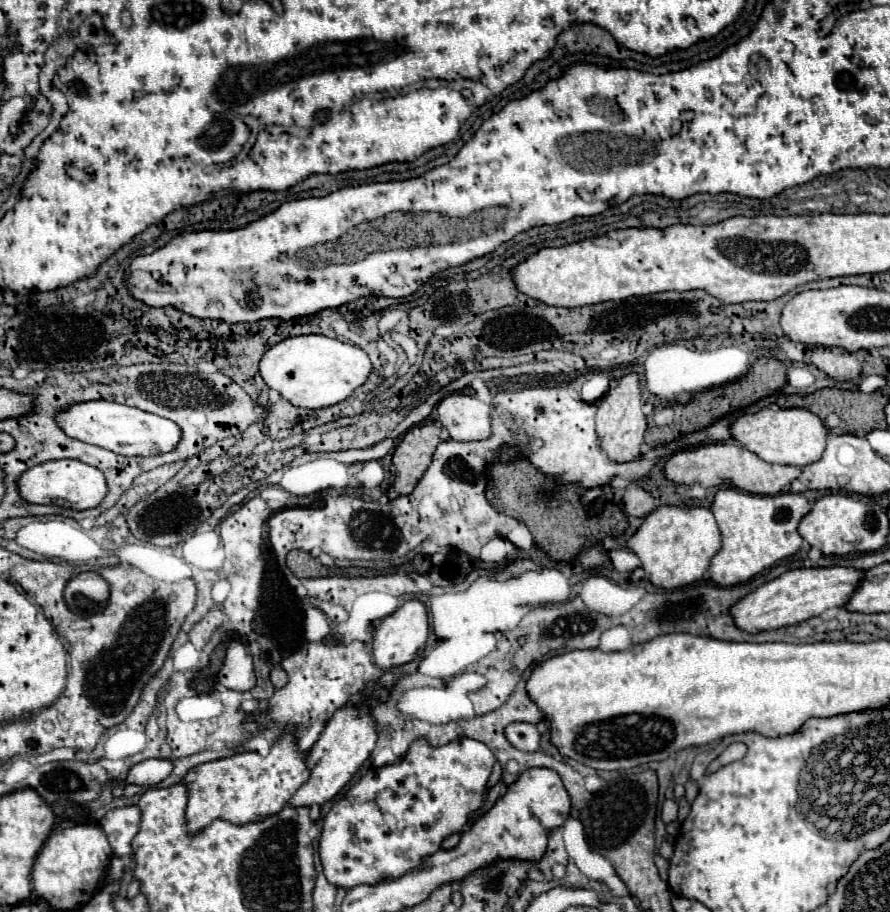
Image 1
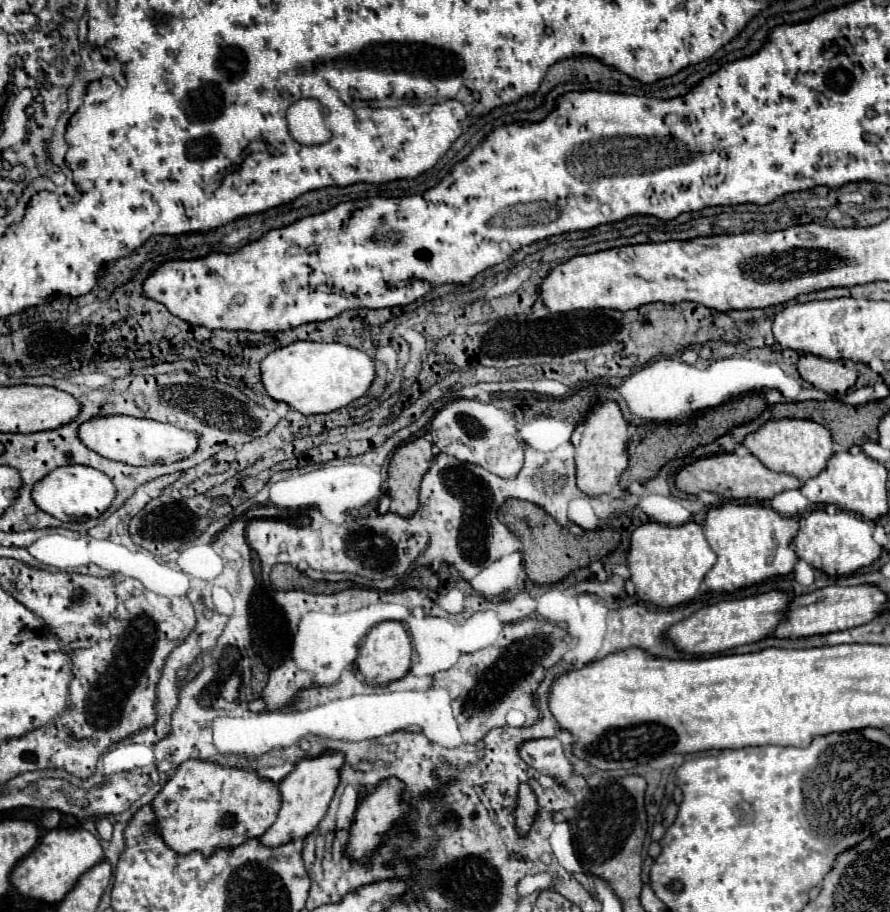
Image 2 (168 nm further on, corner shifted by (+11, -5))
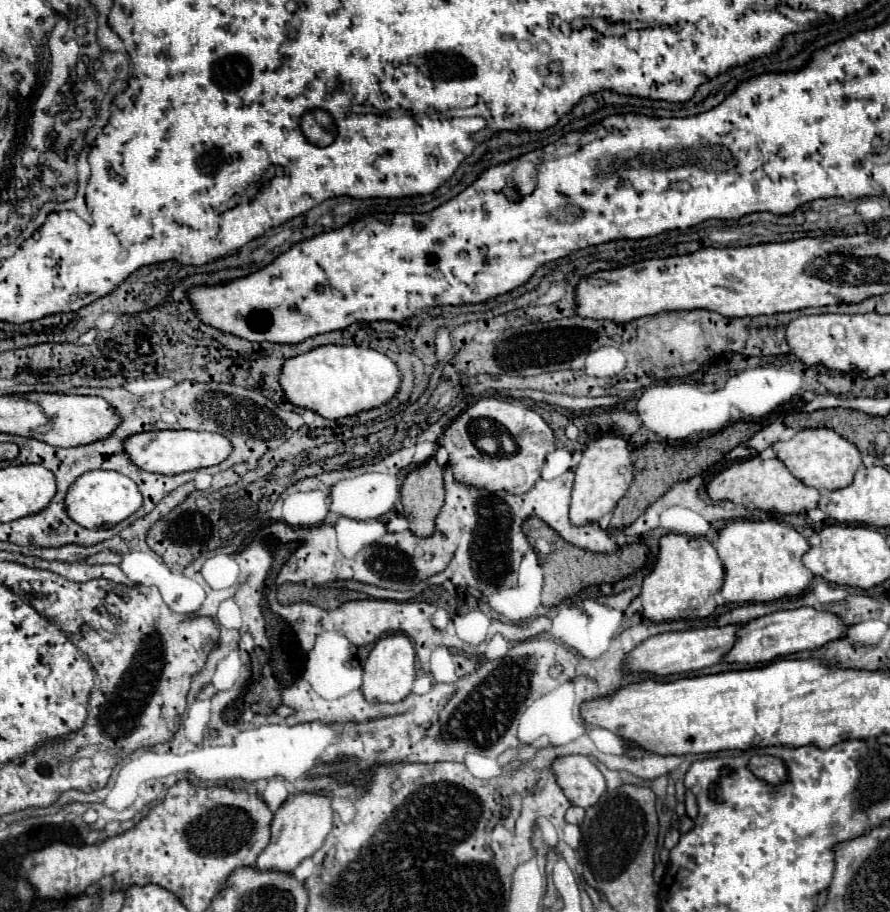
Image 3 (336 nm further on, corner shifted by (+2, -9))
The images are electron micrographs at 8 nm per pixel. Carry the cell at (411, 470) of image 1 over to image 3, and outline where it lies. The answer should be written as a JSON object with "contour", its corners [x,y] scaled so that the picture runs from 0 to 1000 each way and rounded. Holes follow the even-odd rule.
{"contour":[[[482,503],[478,510],[457,521],[451,534],[451,552],[464,587],[487,587],[489,567],[498,556],[498,545],[498,514],[489,508],[489,503]]]}

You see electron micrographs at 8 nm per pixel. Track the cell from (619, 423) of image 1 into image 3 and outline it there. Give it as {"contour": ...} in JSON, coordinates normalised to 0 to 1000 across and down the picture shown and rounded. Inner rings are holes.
{"contour":[[[680,477],[675,481],[664,484],[655,495],[653,508],[646,512],[646,530],[639,556],[642,576],[651,578],[671,573],[678,565],[691,558],[691,554],[704,541],[709,527],[711,527],[711,510],[709,510],[709,495],[702,481],[696,477]]]}

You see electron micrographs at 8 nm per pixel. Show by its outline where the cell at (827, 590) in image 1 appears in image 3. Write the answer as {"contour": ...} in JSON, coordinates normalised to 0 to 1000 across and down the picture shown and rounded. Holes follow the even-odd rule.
{"contour":[[[817,685],[817,688],[797,688],[797,690],[776,690],[776,692],[758,692],[758,694],[743,694],[736,698],[725,701],[718,705],[700,725],[700,734],[707,734],[709,738],[736,738],[740,742],[752,740],[765,740],[785,736],[790,731],[799,731],[810,725],[810,720],[824,709],[826,694],[830,685]]]}

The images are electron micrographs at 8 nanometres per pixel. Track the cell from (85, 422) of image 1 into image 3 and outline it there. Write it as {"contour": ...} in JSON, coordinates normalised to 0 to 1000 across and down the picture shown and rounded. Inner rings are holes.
{"contour":[[[206,470],[206,473],[172,473],[172,475],[158,475],[154,479],[145,479],[145,484],[140,484],[140,495],[145,497],[147,505],[161,516],[199,521],[199,519],[246,510],[260,499],[262,488],[255,479],[246,475],[230,475],[230,473],[226,475],[226,473]]]}

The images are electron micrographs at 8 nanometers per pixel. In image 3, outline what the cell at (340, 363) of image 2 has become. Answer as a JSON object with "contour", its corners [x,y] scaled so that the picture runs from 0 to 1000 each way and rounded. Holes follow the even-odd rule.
{"contour":[[[363,378],[322,394],[316,405],[316,424],[322,440],[367,459],[392,457],[428,446],[448,431],[448,422],[451,409],[433,387],[401,378]]]}

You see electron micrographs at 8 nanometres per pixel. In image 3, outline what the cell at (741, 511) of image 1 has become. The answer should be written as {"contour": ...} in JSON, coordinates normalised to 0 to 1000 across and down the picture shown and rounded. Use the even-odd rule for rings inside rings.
{"contour":[[[871,569],[860,571],[821,571],[808,582],[808,591],[803,593],[803,602],[815,622],[815,639],[810,644],[810,652],[817,661],[864,661],[878,655],[893,655],[909,646],[913,630],[900,617],[900,611],[909,604],[907,591],[891,578],[875,573]]]}

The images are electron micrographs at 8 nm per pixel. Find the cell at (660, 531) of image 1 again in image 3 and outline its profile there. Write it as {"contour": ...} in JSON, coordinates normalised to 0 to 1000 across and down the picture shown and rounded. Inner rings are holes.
{"contour":[[[747,587],[743,589],[743,604],[734,628],[722,635],[720,659],[722,674],[729,681],[758,681],[758,679],[790,679],[801,674],[806,661],[803,650],[810,646],[815,624],[806,611],[803,600],[792,589]]]}

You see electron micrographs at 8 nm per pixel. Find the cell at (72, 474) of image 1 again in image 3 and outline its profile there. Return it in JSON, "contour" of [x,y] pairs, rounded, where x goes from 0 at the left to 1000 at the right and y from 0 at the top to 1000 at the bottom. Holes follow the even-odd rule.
{"contour":[[[100,516],[93,519],[80,534],[73,545],[75,552],[75,563],[96,580],[122,580],[129,578],[131,573],[140,571],[147,567],[152,560],[158,558],[161,554],[161,543],[156,541],[154,532],[131,519],[131,516]]]}

